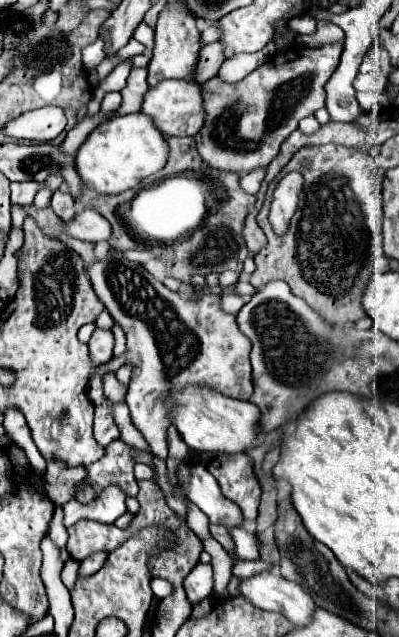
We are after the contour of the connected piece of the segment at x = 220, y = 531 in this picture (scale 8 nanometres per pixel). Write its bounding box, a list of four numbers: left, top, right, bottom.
[210,525,236,561]

